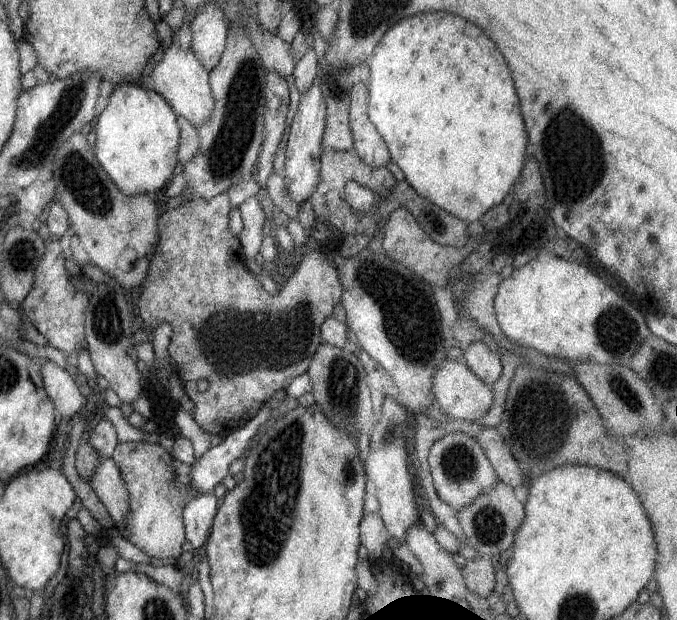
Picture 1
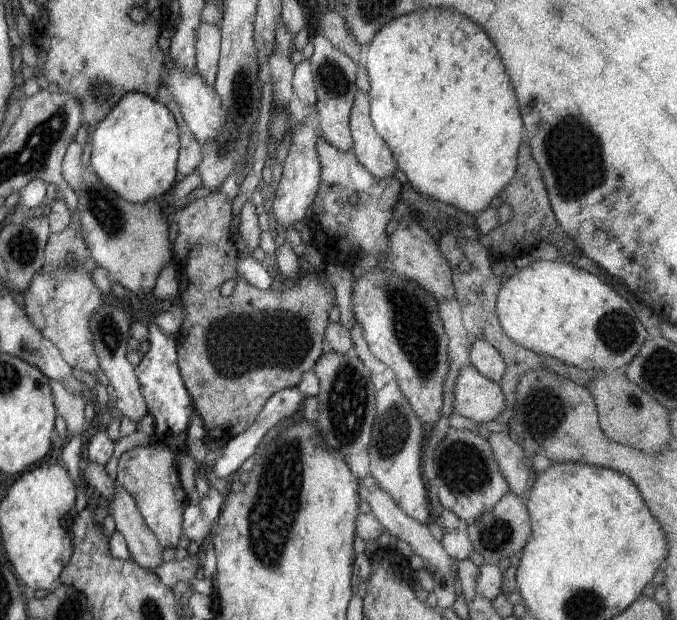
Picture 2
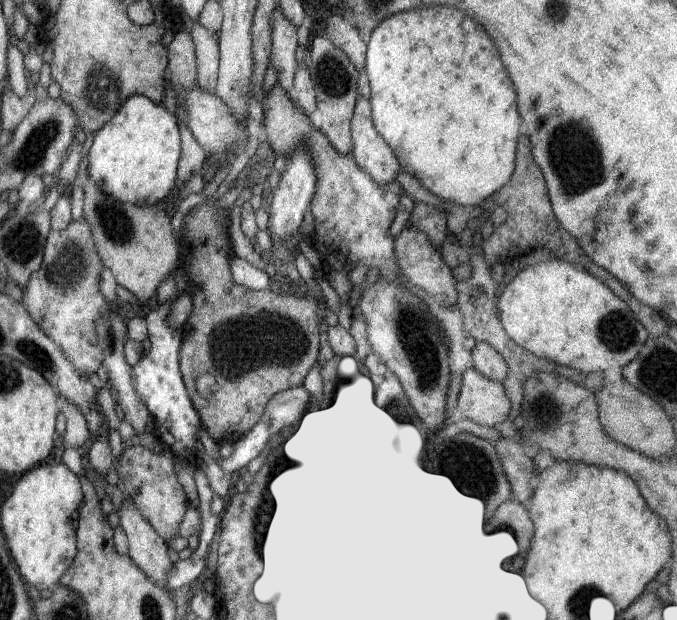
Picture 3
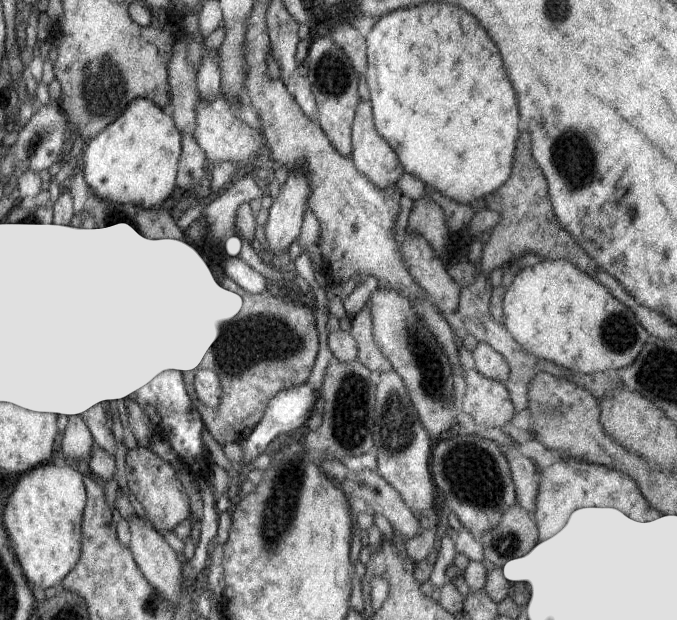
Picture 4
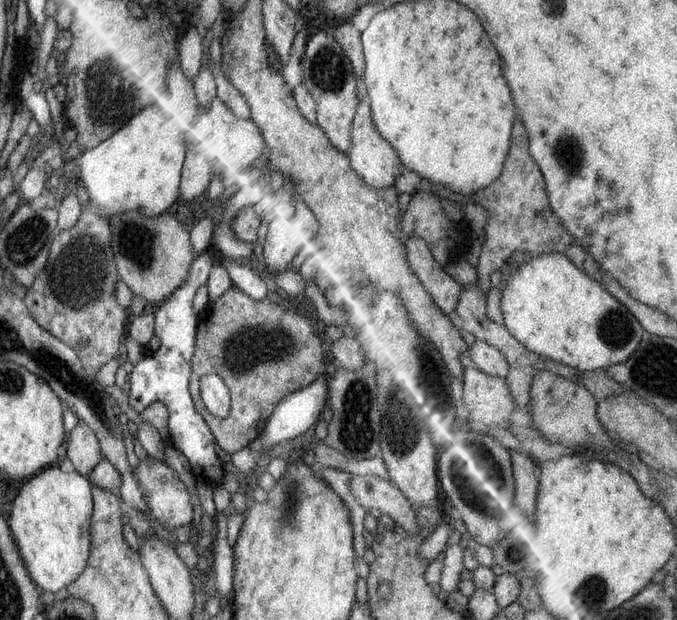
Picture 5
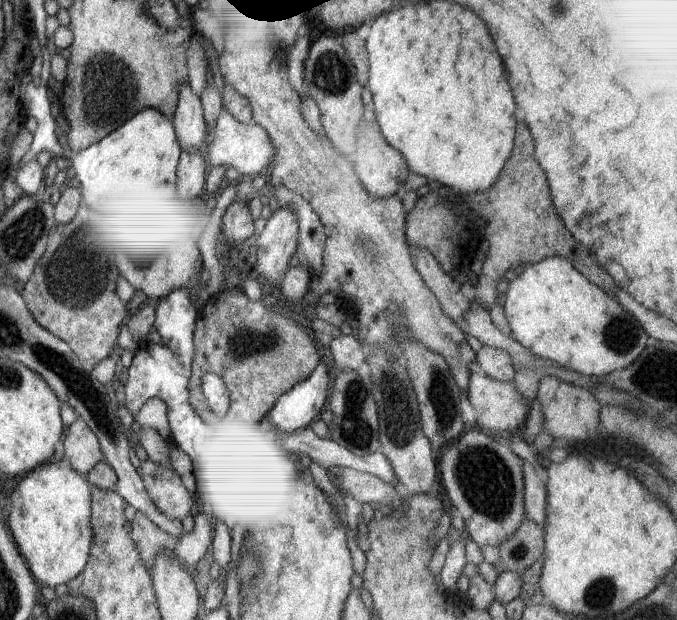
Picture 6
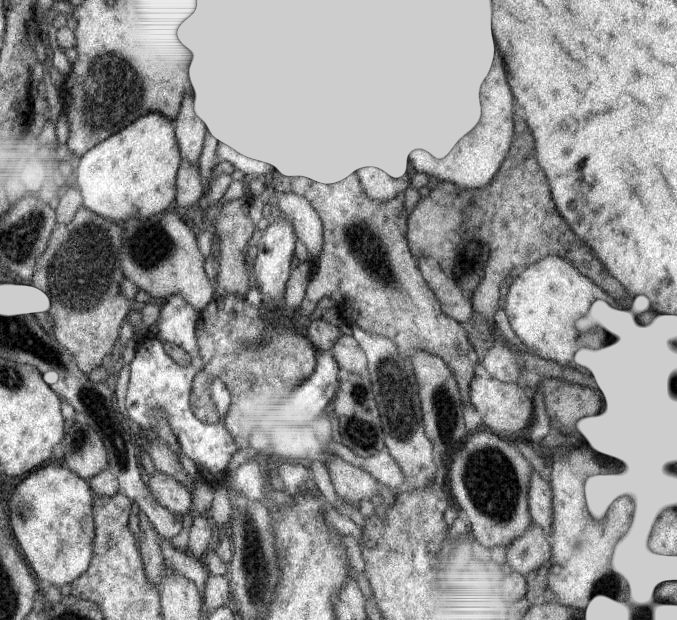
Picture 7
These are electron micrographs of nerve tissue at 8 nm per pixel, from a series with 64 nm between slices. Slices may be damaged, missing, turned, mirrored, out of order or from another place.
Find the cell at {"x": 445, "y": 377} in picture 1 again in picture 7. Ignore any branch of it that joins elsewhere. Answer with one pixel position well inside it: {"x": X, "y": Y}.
{"x": 504, "y": 407}

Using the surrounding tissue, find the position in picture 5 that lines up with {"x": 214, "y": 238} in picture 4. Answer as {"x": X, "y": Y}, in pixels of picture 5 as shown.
{"x": 218, "y": 242}

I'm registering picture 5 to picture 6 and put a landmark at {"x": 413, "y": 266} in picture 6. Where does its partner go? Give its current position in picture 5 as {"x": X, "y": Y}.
{"x": 409, "y": 262}

